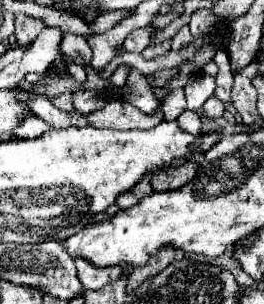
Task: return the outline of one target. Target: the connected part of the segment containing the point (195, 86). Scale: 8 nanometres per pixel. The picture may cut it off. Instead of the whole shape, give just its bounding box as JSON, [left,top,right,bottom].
[185,74,215,110]

